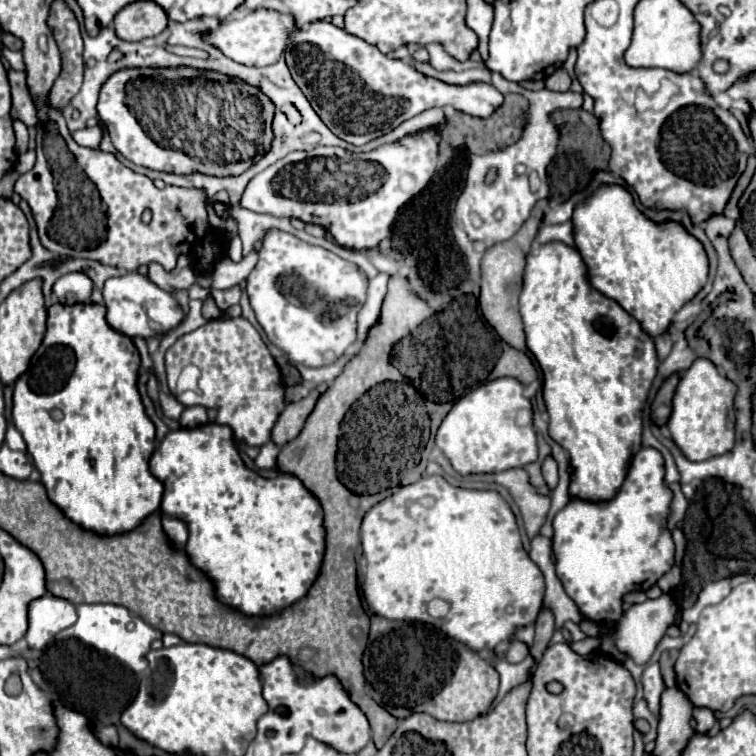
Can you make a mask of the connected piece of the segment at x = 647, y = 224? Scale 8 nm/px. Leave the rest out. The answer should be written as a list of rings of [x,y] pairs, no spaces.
[[[600,184],[584,202],[576,204],[572,226],[574,246],[586,264],[590,284],[604,296],[616,300],[636,320],[640,320],[642,328],[650,336],[662,334],[672,322],[672,316],[706,284],[708,258],[702,242],[688,234],[680,222],[652,222],[646,218],[644,212],[638,210],[632,192],[620,184]]]

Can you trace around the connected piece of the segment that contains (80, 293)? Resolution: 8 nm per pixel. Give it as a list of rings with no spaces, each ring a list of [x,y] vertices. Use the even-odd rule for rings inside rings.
[[[84,272],[64,274],[54,284],[54,294],[62,304],[76,304],[76,302],[90,302],[92,294],[92,280]]]

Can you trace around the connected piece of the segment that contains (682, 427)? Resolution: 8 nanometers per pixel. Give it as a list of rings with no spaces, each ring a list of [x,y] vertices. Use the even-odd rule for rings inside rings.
[[[706,358],[694,360],[694,364],[680,378],[674,398],[672,414],[668,418],[668,430],[676,446],[688,460],[700,462],[712,456],[724,454],[734,446],[734,394],[736,386],[718,374],[716,366]]]

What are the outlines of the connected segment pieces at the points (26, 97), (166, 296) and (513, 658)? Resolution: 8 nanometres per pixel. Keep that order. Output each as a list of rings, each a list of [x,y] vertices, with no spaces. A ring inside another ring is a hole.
[[[8,72],[10,78],[10,88],[12,96],[12,106],[10,115],[14,120],[22,120],[26,126],[36,126],[36,104],[32,102],[32,94],[28,94],[28,84],[26,84],[26,72]]]
[[[128,272],[116,278],[108,278],[102,294],[104,294],[104,304],[108,308],[108,314],[106,314],[108,324],[130,338],[136,338],[136,336],[152,338],[156,334],[162,334],[178,326],[184,318],[176,298],[170,292],[158,288],[148,276],[142,276],[140,272]]]
[[[512,640],[512,646],[510,646],[510,650],[506,652],[506,660],[508,660],[508,662],[520,662],[520,660],[524,660],[526,656],[528,656],[528,646],[524,646],[524,642]]]

